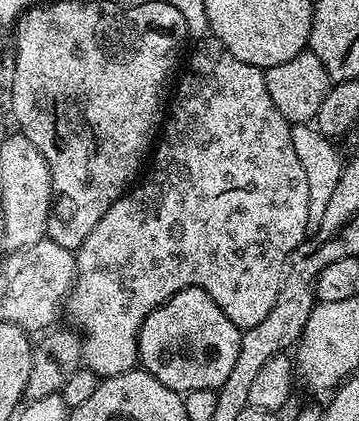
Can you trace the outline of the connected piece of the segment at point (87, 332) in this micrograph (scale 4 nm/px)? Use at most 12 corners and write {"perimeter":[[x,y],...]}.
{"perimeter":[[202,38],[148,171],[76,249],[99,378],[206,291],[264,322],[308,235],[265,71]]}

